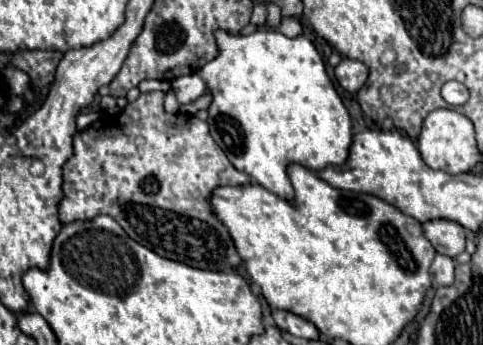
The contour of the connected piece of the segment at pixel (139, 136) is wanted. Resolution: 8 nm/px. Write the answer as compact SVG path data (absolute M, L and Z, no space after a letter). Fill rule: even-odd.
M163 91L143 93L143 95L139 95L135 99L135 107L133 107L133 103L129 103L127 109L117 119L113 119L113 121L95 121L87 129L75 133L75 137L73 137L73 155L63 165L63 199L59 203L59 221L61 223L71 223L71 221L93 219L97 215L109 215L109 217L113 217L125 229L125 233L131 239L135 239L137 243L149 247L151 251L155 251L161 257L167 257L167 259L173 259L173 261L181 261L185 265L199 267L199 269L231 271L231 269L235 269L241 263L241 259L239 259L239 255L235 251L235 245L233 245L227 229L209 211L209 195L211 195L213 187L219 187L219 185L247 185L247 183L251 183L251 177L247 173L243 173L243 171L237 171L229 163L229 159L223 155L223 149L209 135L209 127L207 127L205 121L197 119L195 115L183 115L183 113L171 115L171 113L167 113L163 109L163 99L165 99L165 93Z

